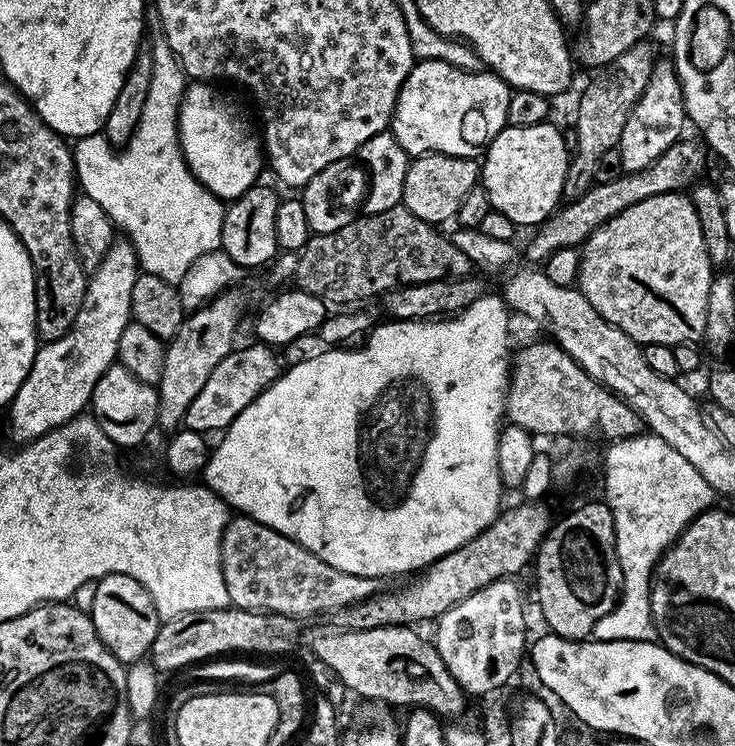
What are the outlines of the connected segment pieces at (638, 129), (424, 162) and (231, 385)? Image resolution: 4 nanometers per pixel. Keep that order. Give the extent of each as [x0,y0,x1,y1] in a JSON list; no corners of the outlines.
[[618,62,686,172],[402,152,482,226],[183,342,282,434]]

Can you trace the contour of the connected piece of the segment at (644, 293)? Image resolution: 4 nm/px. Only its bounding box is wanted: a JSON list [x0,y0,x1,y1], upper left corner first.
[578,191,714,346]

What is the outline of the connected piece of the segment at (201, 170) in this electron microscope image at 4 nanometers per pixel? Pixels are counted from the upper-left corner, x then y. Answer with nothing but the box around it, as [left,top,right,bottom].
[180,82,266,201]

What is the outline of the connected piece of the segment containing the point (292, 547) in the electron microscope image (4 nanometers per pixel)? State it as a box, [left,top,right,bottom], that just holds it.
[220,514,378,618]

